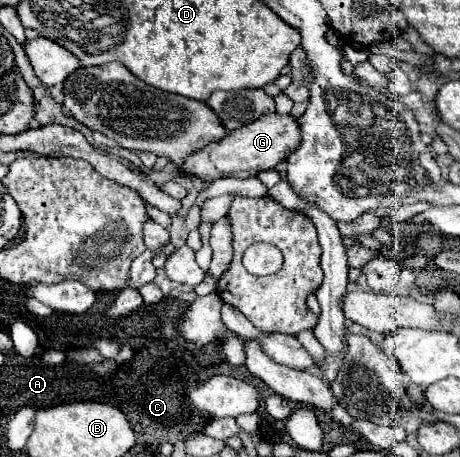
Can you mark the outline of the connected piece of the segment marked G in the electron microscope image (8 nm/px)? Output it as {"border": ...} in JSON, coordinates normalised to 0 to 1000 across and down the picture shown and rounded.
{"border":[[[580,249],[563,263],[537,271],[533,280],[520,280],[511,289],[498,289],[485,306],[463,311],[420,341],[402,350],[398,376],[433,385],[441,394],[472,394],[485,385],[511,385],[511,389],[541,389],[559,385],[567,372],[598,368],[611,350],[628,341],[628,333],[641,333],[654,311],[654,280],[646,258],[637,254],[611,254],[611,249]]]}

